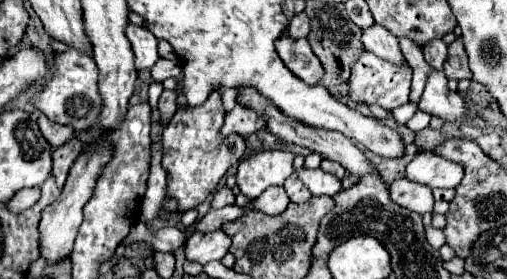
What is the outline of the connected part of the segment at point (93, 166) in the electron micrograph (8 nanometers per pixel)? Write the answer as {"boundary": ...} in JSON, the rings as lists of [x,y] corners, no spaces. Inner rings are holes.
{"boundary":[[[107,140],[99,142],[99,148],[91,148],[89,152],[81,152],[79,158],[75,160],[75,164],[69,170],[67,182],[61,190],[61,196],[43,210],[43,218],[39,224],[39,232],[41,232],[41,256],[45,256],[49,262],[59,262],[63,258],[69,256],[69,252],[73,250],[73,242],[77,236],[77,228],[81,226],[83,220],[83,206],[91,200],[95,182],[99,178],[99,174],[103,172],[105,164],[111,160],[111,144]]]}

